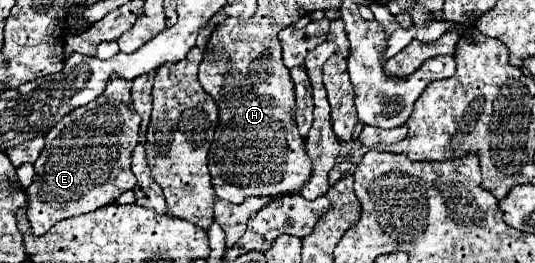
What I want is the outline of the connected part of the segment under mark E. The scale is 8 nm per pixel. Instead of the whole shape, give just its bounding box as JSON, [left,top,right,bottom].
[25,78,141,236]

